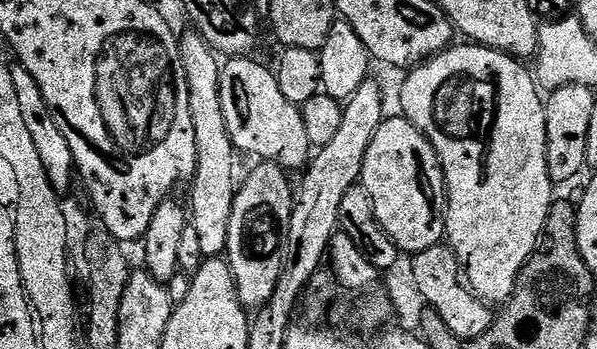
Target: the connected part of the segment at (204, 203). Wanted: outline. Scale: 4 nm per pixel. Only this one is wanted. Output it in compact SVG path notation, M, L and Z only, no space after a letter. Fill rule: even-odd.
M189 29L179 39L179 53L183 61L183 73L187 77L187 97L191 105L191 125L195 125L195 161L197 168L191 180L193 192L189 195L191 231L197 234L197 247L205 257L221 257L226 254L227 233L231 225L231 209L237 196L239 152L227 133L227 120L223 118L223 105L219 97L219 81L222 64L218 52L208 41Z

